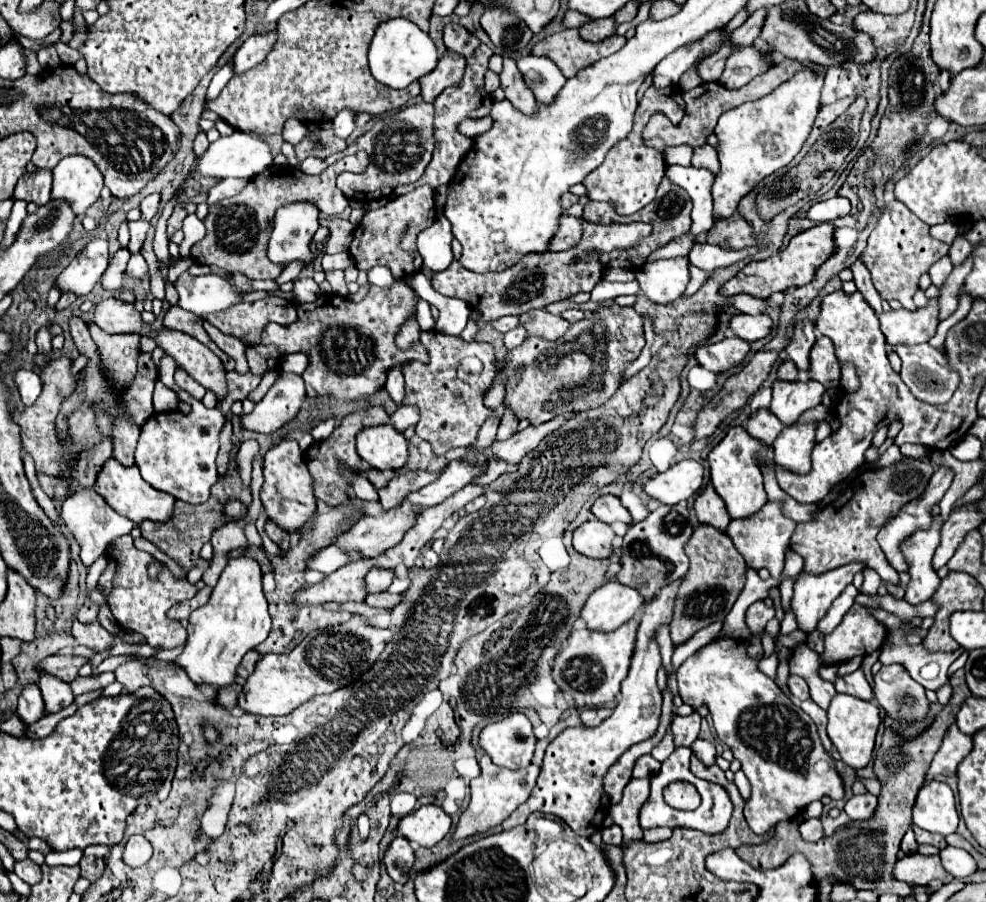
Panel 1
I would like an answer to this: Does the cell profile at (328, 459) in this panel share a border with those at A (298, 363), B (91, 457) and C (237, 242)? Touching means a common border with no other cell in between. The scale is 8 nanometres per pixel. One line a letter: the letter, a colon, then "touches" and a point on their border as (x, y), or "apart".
A: apart
B: apart
C: apart

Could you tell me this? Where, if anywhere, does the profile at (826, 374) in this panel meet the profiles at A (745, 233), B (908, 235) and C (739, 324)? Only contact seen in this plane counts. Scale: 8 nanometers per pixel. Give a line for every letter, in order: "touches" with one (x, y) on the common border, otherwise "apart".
A: apart
B: apart
C: apart

